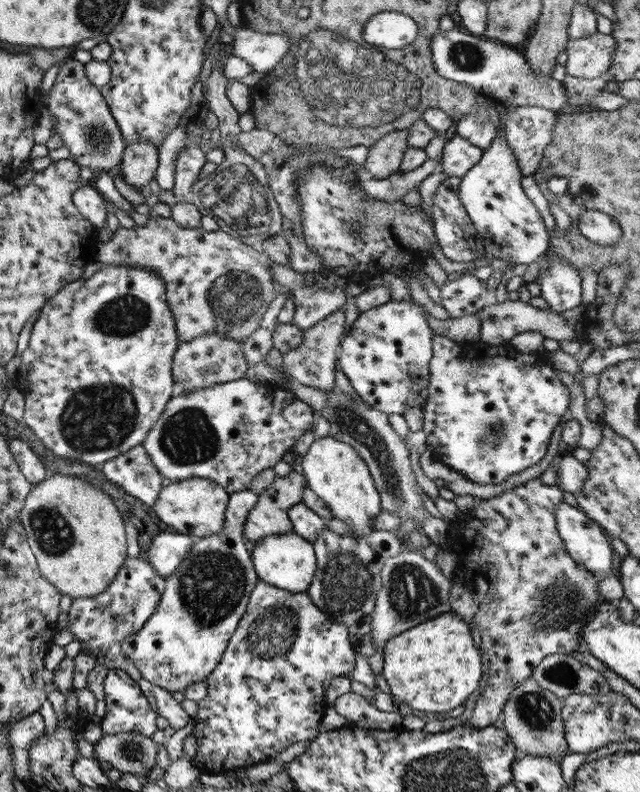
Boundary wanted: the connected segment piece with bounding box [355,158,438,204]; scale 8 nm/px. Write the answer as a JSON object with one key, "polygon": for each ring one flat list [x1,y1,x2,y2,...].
{"polygon":[[427,158,423,164,414,170,405,173,396,172,382,180,371,179,363,169,355,170,355,175,359,179,361,191,367,197,383,201,383,203,393,204,411,189,417,187,424,179,427,179,437,163,435,160]]}

